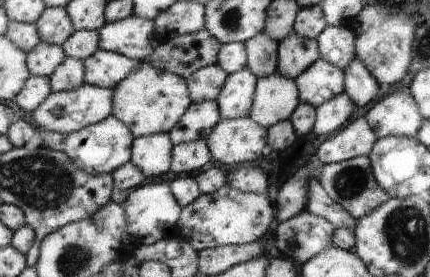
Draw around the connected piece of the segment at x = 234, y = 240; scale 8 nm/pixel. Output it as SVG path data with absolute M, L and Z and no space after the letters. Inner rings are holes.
M228 184L211 195L204 194L195 204L184 209L180 222L181 237L189 241L200 253L207 248L244 245L259 242L267 233L275 213L267 194L241 192Z

